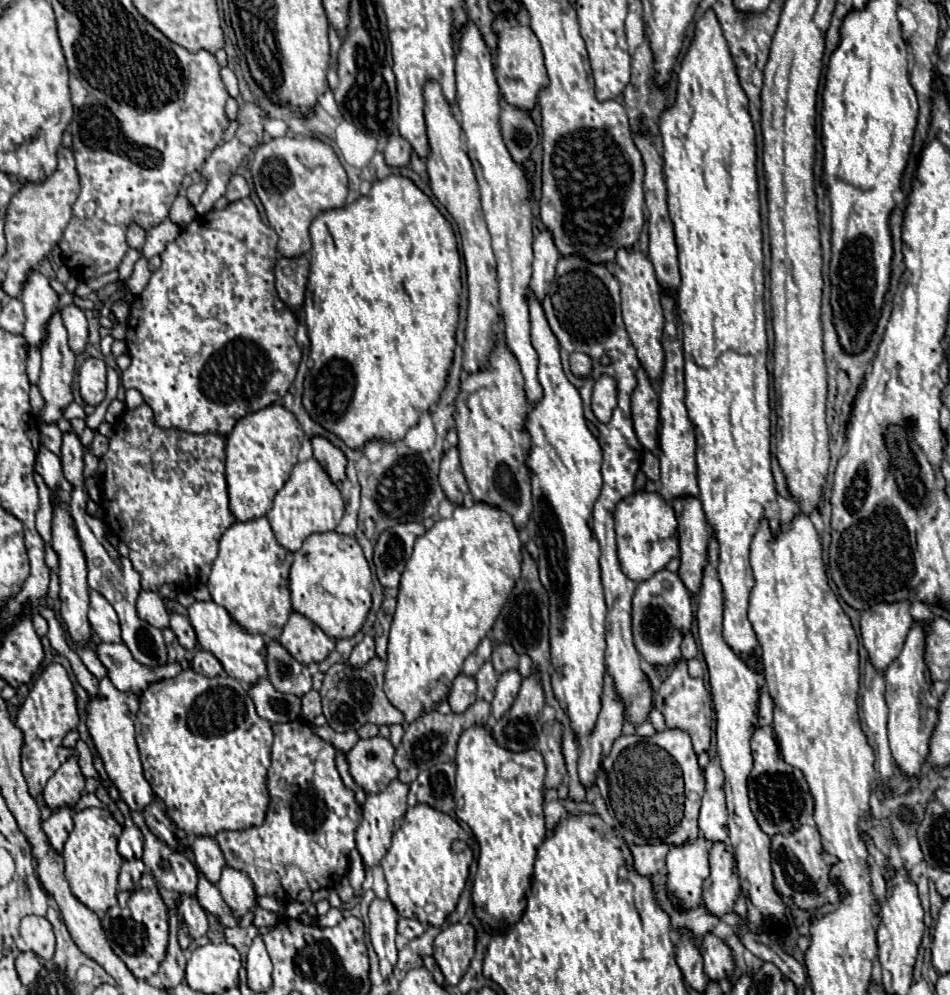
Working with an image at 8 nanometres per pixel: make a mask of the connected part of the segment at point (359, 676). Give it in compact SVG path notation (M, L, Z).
M379 656L371 658L361 668L355 668L349 662L333 664L325 672L323 688L337 688L337 696L331 700L329 690L321 690L323 692L323 714L327 718L327 724L337 732L359 730L367 722L373 722L377 726L403 724L403 714L387 700L383 692L383 674L385 674L385 660L381 660Z

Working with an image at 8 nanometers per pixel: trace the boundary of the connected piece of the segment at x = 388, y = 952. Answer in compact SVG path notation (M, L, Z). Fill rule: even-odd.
M375 898L369 906L369 936L371 944L379 956L381 964L381 974L387 978L391 974L391 968L395 966L398 959L398 950L395 946L395 936L397 936L397 908L391 904L389 898Z

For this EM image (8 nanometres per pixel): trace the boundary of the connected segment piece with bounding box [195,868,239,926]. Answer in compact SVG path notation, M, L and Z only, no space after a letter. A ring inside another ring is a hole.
M197 868L197 874L199 874L199 884L197 884L197 900L201 904L203 910L207 910L209 914L213 914L221 926L237 926L237 918L233 916L233 910L223 902L223 898L219 896L219 890L213 882L209 882L205 878L205 874Z

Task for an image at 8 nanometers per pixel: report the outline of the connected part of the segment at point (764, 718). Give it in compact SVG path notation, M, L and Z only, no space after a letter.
M761 690L761 694L759 694L759 726L771 726L771 724L773 724L773 700L765 690Z

